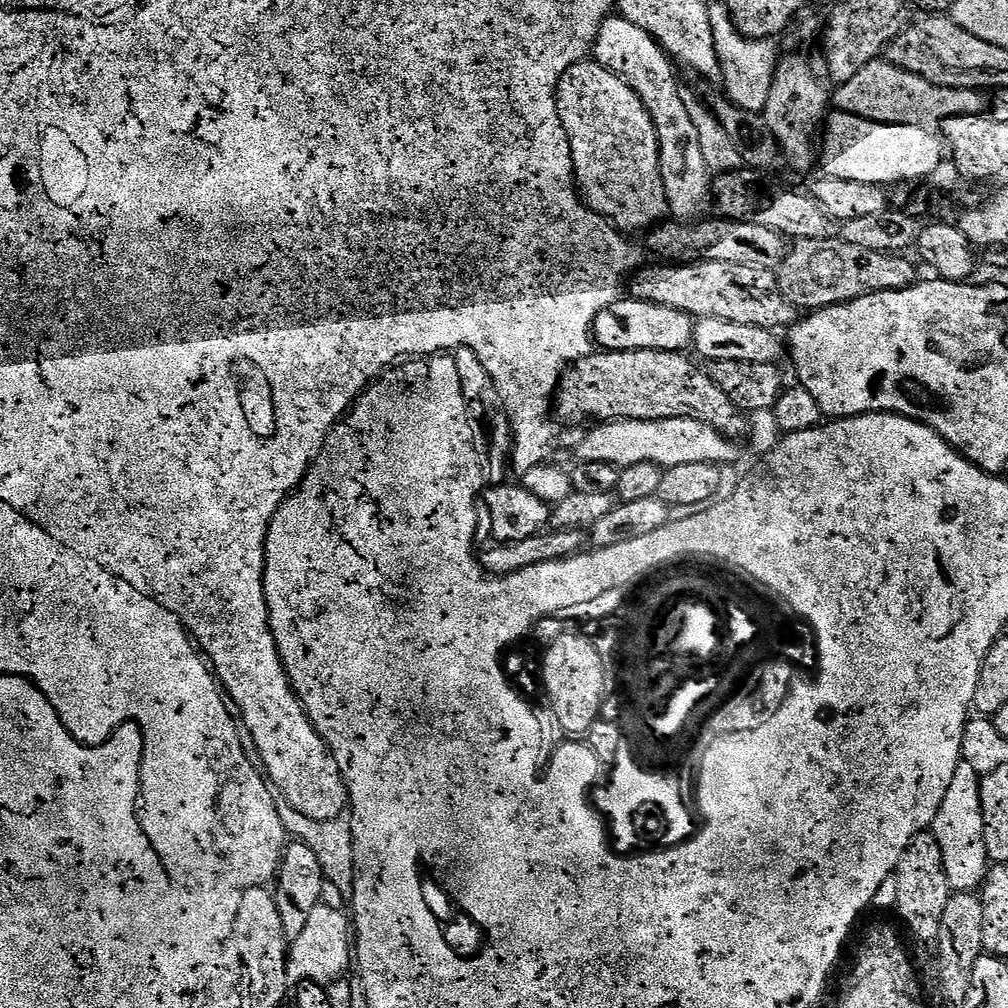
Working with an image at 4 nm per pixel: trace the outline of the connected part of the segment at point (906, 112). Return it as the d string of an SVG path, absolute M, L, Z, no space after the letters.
M882 61L867 63L833 91L832 100L837 109L876 123L900 124L921 123L922 117L928 115L947 118L981 115L985 111L983 98L974 90L942 86L942 83L929 80L897 63Z

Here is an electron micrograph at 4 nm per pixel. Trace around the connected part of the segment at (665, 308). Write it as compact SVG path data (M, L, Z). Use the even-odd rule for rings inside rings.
M635 298L619 299L595 318L596 344L605 351L626 349L660 349L663 352L685 351L694 340L694 320L684 309ZM615 310L615 312L614 312Z

